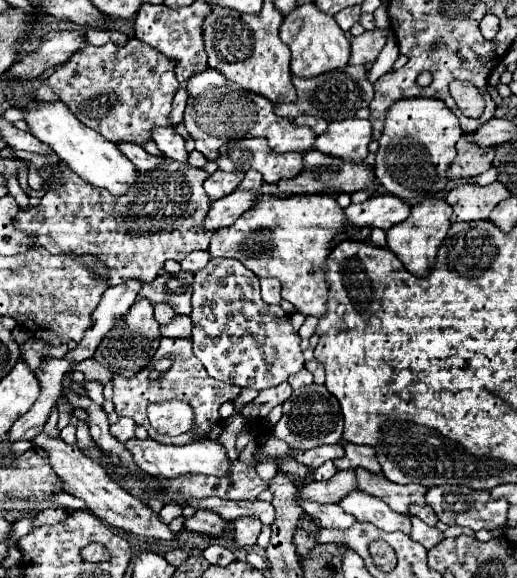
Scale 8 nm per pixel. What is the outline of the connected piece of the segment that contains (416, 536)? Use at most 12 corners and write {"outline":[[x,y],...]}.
{"outline":[[412,515],[412,541],[432,549],[442,541],[442,533],[436,527],[428,527]]}

